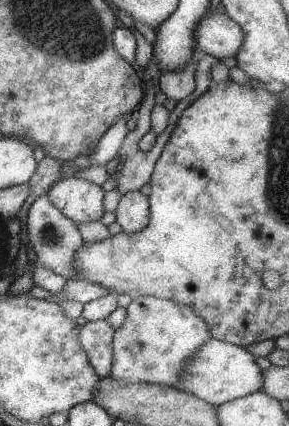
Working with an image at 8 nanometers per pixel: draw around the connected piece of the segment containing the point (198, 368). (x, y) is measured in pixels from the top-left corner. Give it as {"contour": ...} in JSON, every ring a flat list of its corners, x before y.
{"contour":[[211,339,188,366,186,375,176,386,213,406,246,397,264,387,264,371,257,365,256,358,245,348,220,340]]}

